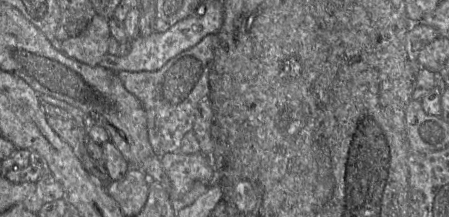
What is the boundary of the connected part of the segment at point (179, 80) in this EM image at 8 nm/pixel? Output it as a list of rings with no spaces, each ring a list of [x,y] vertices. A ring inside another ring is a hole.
[[[212,33],[195,46],[171,58],[159,70],[117,72],[124,87],[141,102],[145,110],[148,139],[156,156],[178,152],[184,135],[192,131],[198,105],[210,95],[209,75],[217,43],[218,35]]]

